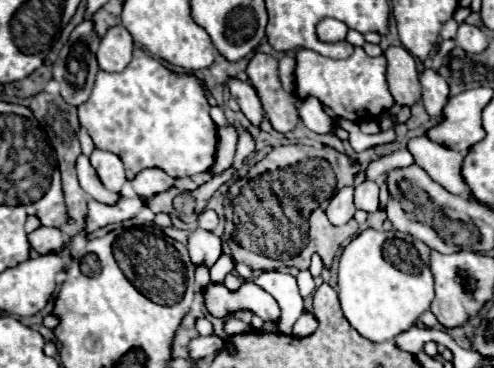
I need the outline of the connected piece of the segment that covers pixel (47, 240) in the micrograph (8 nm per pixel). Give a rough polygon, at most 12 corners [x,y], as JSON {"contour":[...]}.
{"contour":[[40,226],[28,234],[38,254],[56,252],[64,246],[58,228]]}

